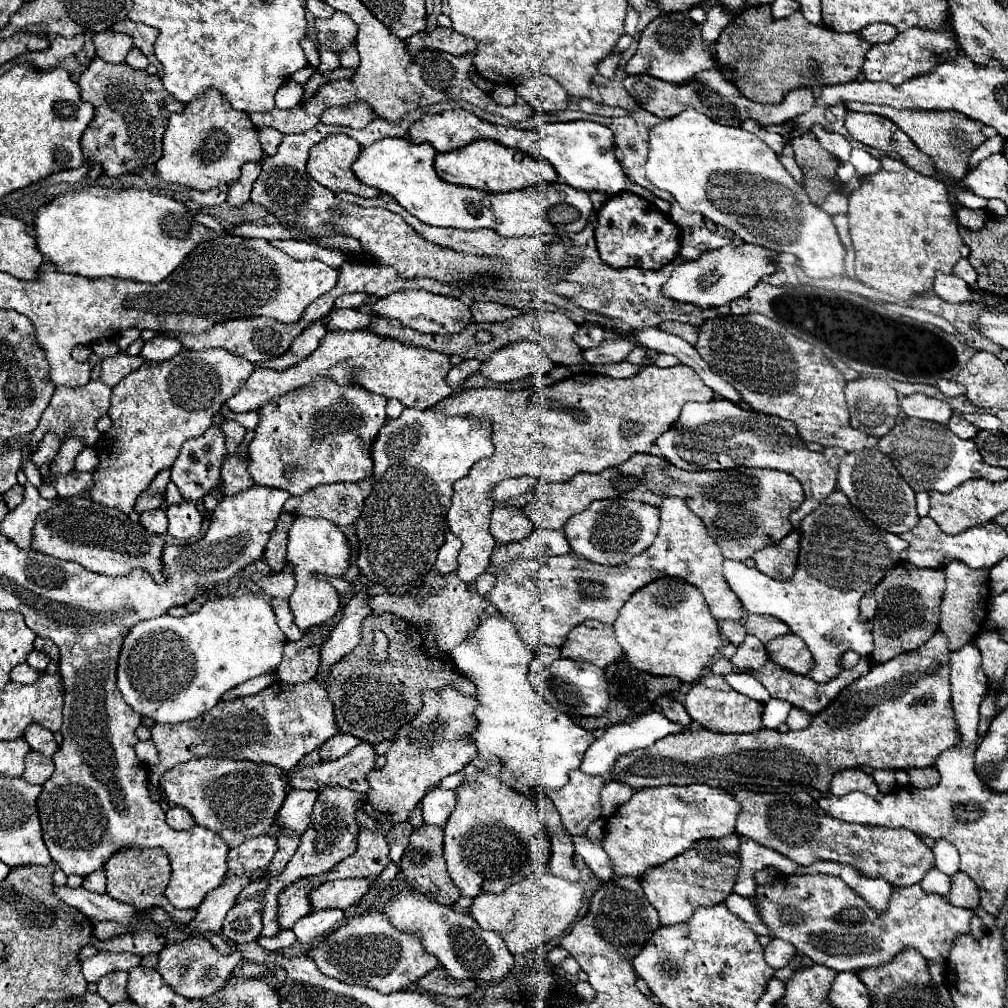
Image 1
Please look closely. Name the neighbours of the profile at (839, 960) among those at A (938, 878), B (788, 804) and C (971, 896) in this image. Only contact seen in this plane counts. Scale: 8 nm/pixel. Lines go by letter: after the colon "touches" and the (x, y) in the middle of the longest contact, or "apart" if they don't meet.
A: touches (931, 894)
B: touches (906, 886)
C: touches (957, 906)

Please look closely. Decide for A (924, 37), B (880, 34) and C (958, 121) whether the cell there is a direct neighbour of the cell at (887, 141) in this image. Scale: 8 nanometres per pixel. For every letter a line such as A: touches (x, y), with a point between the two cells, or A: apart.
A: apart
B: apart
C: touches (905, 134)

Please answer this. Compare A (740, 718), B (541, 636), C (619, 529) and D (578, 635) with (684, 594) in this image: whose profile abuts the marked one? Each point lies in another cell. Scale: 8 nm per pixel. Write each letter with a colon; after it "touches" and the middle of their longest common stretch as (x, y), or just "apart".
A: touches (700, 676)
B: touches (671, 576)
C: apart
D: touches (616, 638)

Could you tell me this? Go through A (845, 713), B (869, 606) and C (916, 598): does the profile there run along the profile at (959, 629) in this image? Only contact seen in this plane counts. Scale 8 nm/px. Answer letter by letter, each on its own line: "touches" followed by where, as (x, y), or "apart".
A: touches (947, 638)
B: apart
C: touches (942, 598)

